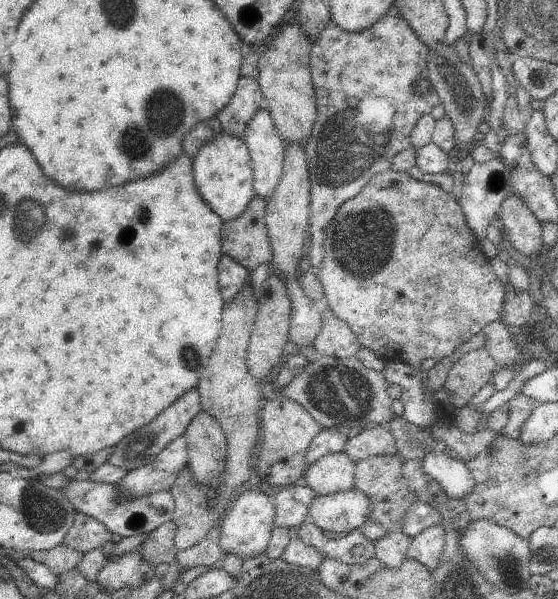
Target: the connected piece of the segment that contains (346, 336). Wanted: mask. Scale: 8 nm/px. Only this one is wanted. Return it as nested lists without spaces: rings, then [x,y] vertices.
[[[323,305],[320,332],[312,345],[323,356],[352,358],[362,348],[359,340],[353,335],[349,325],[337,317],[332,309]]]

